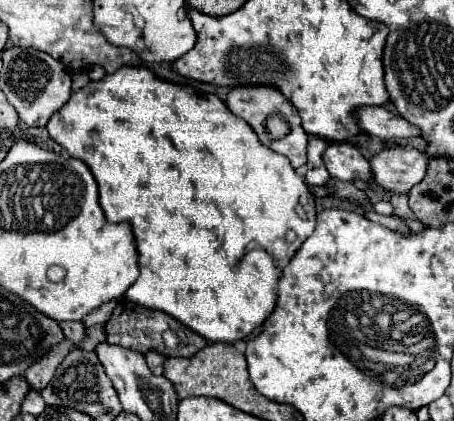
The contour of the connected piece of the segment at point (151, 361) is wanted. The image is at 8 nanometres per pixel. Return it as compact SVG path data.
M151 351L151 353L147 353L147 355L145 355L145 359L147 359L149 369L151 369L155 375L163 375L163 361L165 361L165 357L163 357L163 355L159 355L159 353Z

